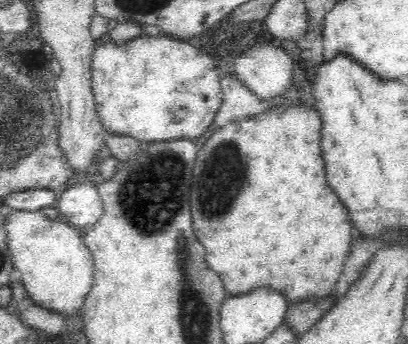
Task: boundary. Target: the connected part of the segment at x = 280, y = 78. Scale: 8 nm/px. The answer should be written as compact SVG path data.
M257 39L255 43L249 43L249 47L236 59L236 76L243 84L247 84L247 88L253 94L261 99L282 95L284 91L291 87L293 81L293 64L289 53L287 44L277 47L269 41Z

